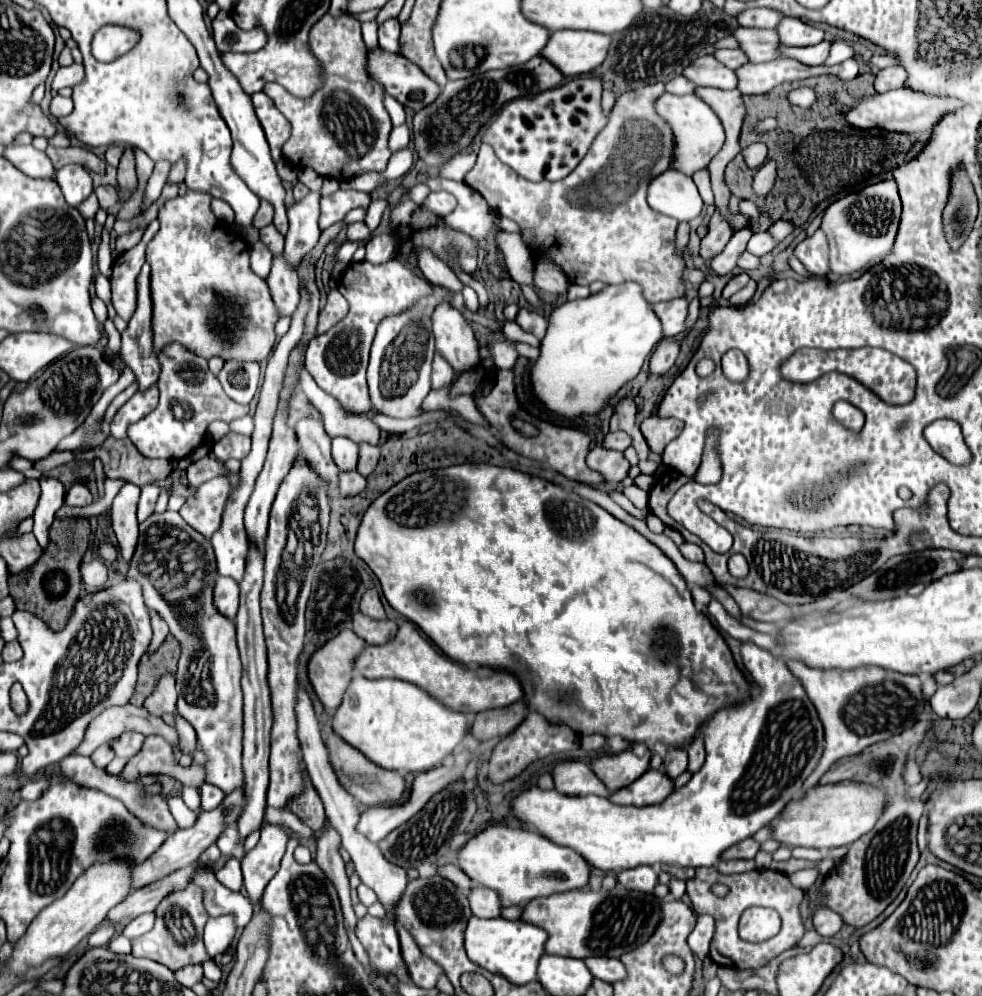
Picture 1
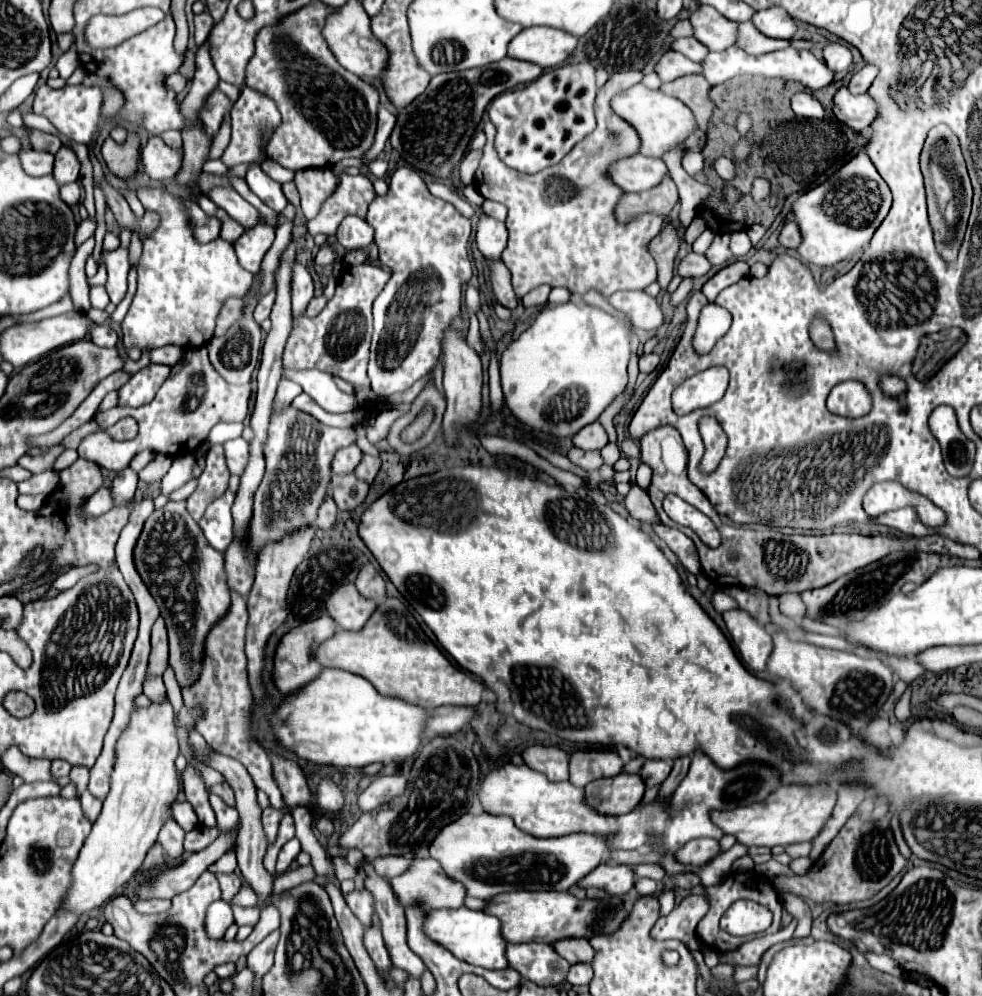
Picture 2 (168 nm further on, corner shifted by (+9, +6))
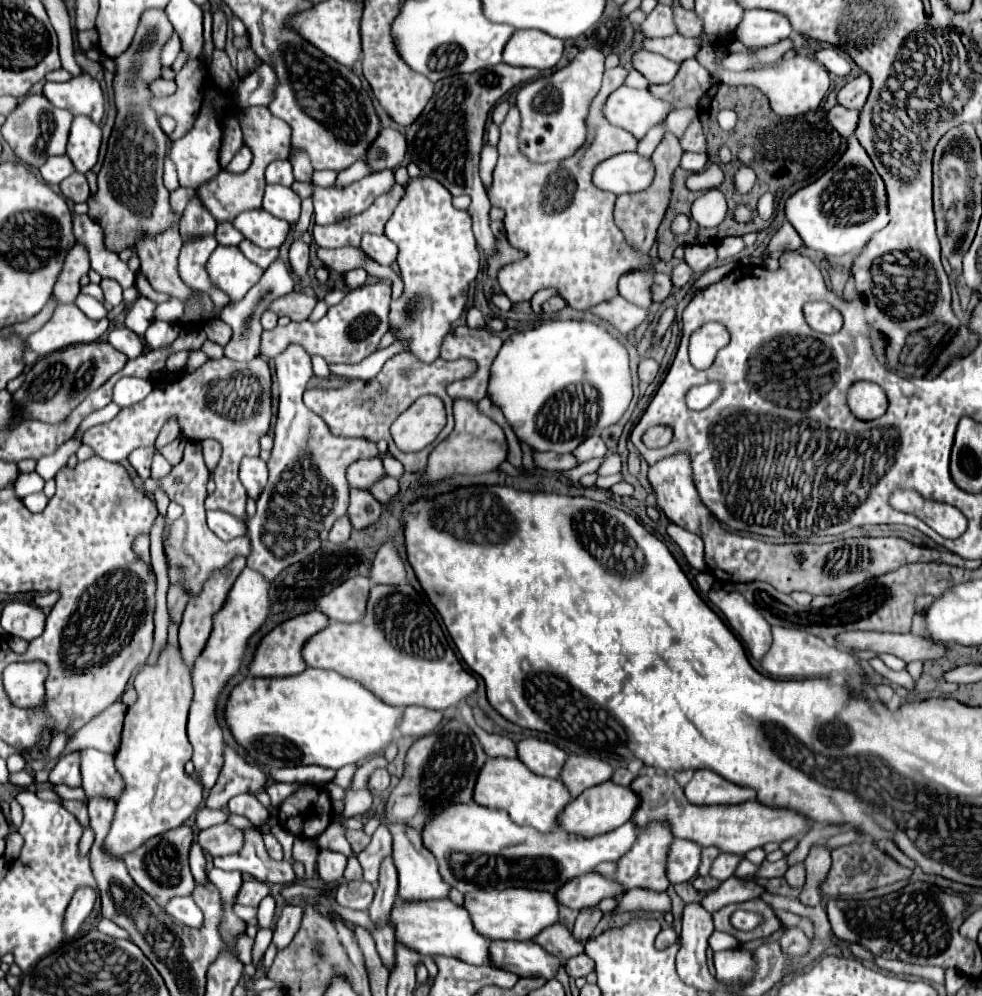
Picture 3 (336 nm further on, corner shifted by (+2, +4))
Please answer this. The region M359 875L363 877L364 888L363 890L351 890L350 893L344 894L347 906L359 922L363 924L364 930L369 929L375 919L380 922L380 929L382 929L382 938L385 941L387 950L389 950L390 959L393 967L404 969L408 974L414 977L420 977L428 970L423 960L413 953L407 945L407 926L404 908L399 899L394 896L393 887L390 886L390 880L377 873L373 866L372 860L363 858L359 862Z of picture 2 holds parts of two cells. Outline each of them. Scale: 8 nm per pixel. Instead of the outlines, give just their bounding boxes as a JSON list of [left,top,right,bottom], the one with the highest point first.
[[358,858,428,977],[344,890,376,930]]

